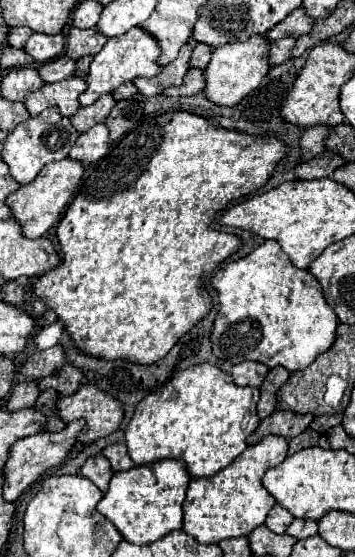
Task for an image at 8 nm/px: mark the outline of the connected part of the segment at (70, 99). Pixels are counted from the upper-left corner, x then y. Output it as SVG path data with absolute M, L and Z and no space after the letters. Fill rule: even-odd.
M68 77L68 79L58 81L58 83L42 85L42 89L38 89L38 93L30 93L30 97L26 97L24 105L26 105L30 115L38 115L46 107L56 105L62 115L70 117L70 115L74 115L78 111L78 107L80 107L78 95L84 89L86 89L86 81L84 79Z

